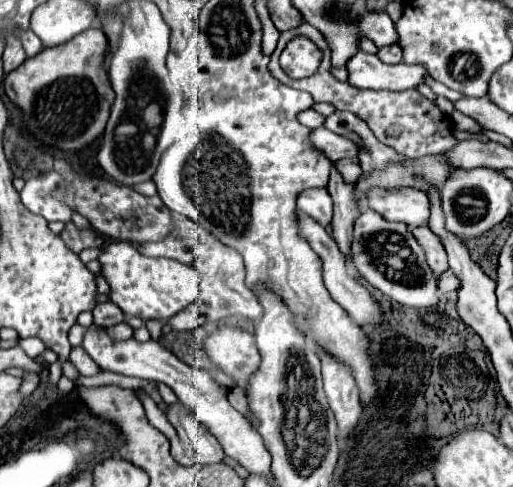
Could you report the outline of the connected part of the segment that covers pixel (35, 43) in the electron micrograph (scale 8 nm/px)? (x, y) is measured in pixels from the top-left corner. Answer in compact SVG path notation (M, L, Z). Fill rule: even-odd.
M25 30L25 34L17 34L17 36L21 38L21 44L23 44L27 56L35 56L35 54L39 54L43 50L41 40L31 30Z

